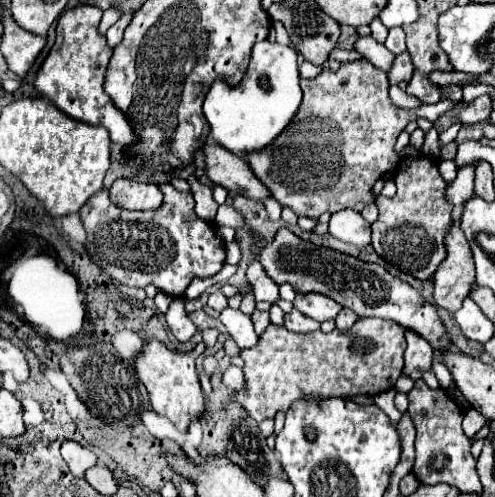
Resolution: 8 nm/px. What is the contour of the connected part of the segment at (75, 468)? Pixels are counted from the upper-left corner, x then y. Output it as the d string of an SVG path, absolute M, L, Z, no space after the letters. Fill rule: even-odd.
M65 441L61 445L61 455L67 461L67 465L69 465L69 469L71 469L71 473L75 477L83 477L85 471L91 469L95 465L95 461L97 461L95 453L91 453L89 449L81 447L75 441Z

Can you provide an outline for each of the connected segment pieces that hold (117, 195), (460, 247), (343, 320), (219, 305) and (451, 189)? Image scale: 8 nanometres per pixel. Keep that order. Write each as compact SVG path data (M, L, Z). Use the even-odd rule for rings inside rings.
M125 177L117 179L109 189L113 205L129 211L149 211L157 209L163 201L163 193L153 183L133 183Z
M459 221L453 223L447 235L447 259L439 265L437 273L433 275L433 297L439 307L443 307L449 313L455 313L475 283L475 265L469 243L459 227Z
M343 309L343 311L337 315L337 319L335 319L335 321L337 321L337 329L343 329L343 331L349 329L357 319L359 319L359 317L357 317L351 309Z
M213 291L209 295L209 301L207 301L209 307L213 307L215 311L223 311L227 307L227 297L221 293L221 291Z
M467 165L463 169L457 171L457 177L455 181L451 181L445 189L445 195L447 195L447 201L455 207L459 207L463 201L467 201L469 197L473 197L473 167Z

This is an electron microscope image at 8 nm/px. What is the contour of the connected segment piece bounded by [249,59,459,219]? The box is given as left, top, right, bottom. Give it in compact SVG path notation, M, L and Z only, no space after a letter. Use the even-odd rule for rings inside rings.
M367 59L341 63L337 73L325 69L317 79L303 79L301 89L303 103L291 125L273 145L251 153L249 165L281 205L309 219L347 207L363 211L375 203L375 181L401 161L395 153L395 141L405 125L415 117L435 121L459 103L443 99L415 111L401 109L389 99L387 73Z

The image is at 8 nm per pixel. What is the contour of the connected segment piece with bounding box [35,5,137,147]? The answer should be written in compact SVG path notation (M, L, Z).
M77 5L73 9L67 9L59 23L57 23L57 39L51 47L47 59L43 61L41 69L35 77L35 89L53 101L57 109L61 109L71 119L89 123L89 125L101 125L109 131L109 137L119 147L127 147L137 141L129 121L125 115L113 105L113 101L103 91L105 81L105 69L111 59L113 49L107 45L105 35L99 33L99 21L103 11L95 5Z

